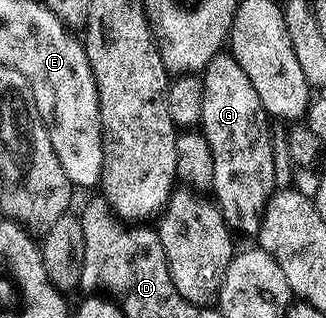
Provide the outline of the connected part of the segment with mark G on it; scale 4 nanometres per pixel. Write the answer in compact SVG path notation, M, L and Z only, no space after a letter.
M219 52L206 65L201 75L204 108L200 132L208 140L214 165L213 193L218 193L217 203L225 211L231 227L257 235L260 216L266 213L270 197L276 192L274 172L274 139L270 134L271 115L266 113L266 103L248 80L248 72L229 52Z

